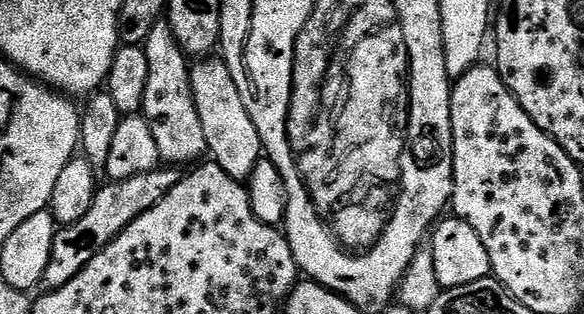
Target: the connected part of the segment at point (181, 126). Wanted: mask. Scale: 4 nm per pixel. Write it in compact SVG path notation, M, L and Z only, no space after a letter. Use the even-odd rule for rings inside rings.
M165 20L152 28L146 37L144 49L148 56L148 88L144 88L141 117L146 119L148 128L152 128L152 140L156 140L156 148L160 148L163 163L197 163L197 158L201 154L205 155L207 149L204 127L200 124L200 112L196 112L196 100L192 96L191 63L180 48L176 36L172 36L172 28Z

